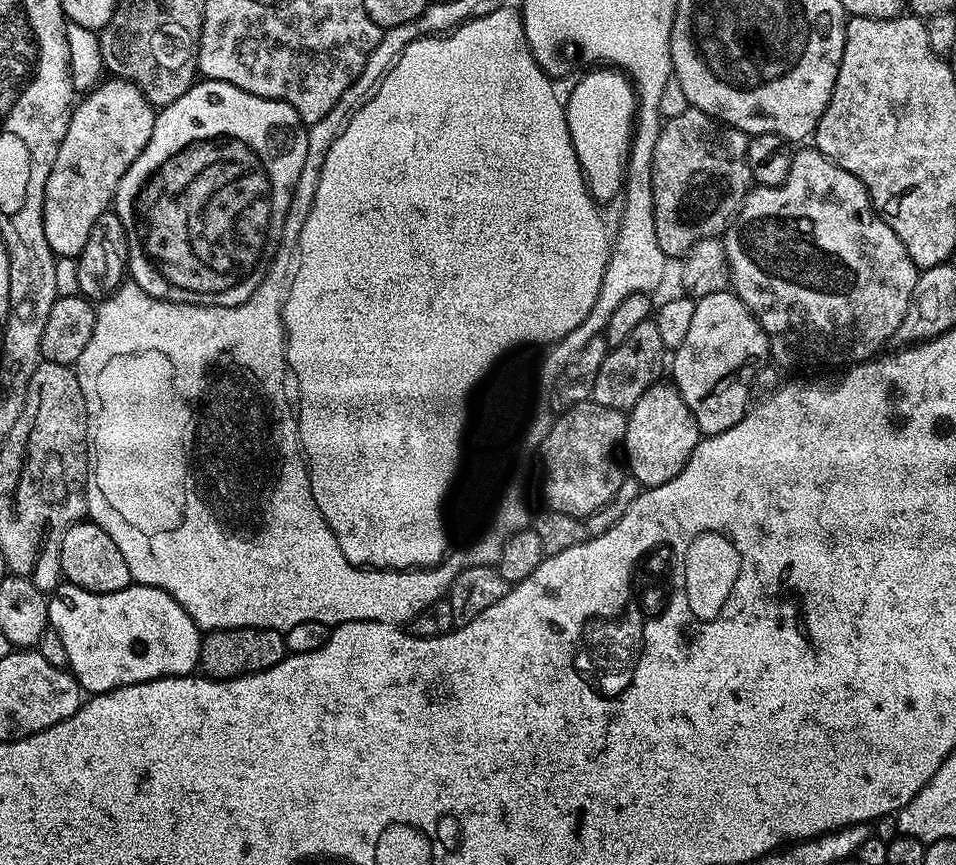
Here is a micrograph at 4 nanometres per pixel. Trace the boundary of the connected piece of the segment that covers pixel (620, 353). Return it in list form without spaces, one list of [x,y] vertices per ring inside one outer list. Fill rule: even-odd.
[[[649,318],[631,331],[630,336],[617,348],[609,351],[606,362],[598,370],[598,378],[594,378],[594,390],[591,399],[598,402],[598,406],[610,406],[610,410],[629,413],[632,407],[661,379],[660,371],[666,368],[666,349],[662,337],[658,334],[655,319]]]

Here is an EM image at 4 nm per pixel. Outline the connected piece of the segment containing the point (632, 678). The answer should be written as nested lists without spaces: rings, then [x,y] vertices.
[[[590,610],[589,616],[580,620],[580,632],[576,632],[576,640],[572,640],[572,672],[596,700],[604,700],[604,704],[616,704],[616,700],[624,700],[628,692],[632,692],[632,684],[636,684],[636,672],[640,672],[640,660],[644,660],[646,647],[646,630],[650,624],[640,624],[640,612],[636,616],[624,616],[624,612],[616,612],[616,620],[608,616],[608,620],[600,620],[600,612]]]

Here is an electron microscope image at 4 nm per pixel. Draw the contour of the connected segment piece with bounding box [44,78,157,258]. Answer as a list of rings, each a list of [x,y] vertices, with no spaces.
[[[108,78],[108,81],[97,83],[83,97],[84,101],[77,103],[72,109],[72,117],[68,123],[66,130],[66,138],[62,138],[62,142],[58,146],[58,158],[54,158],[54,166],[50,170],[50,178],[46,178],[46,190],[44,191],[44,229],[46,230],[46,242],[50,246],[53,256],[59,258],[61,256],[77,257],[86,246],[86,238],[90,238],[90,229],[94,227],[94,221],[98,219],[98,214],[109,211],[110,205],[116,199],[116,187],[118,182],[122,182],[122,174],[126,174],[126,170],[130,170],[130,166],[134,162],[134,158],[138,158],[138,154],[142,154],[142,150],[146,146],[146,142],[150,142],[150,134],[154,130],[154,122],[156,121],[157,109],[145,99],[144,95],[137,90],[135,84],[129,83],[128,80],[119,78]]]

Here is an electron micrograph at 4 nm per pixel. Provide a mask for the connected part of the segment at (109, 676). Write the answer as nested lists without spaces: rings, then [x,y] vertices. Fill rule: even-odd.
[[[61,582],[48,596],[48,622],[66,646],[68,668],[88,694],[112,692],[128,684],[161,680],[163,676],[186,676],[195,673],[200,663],[202,629],[174,597],[160,588],[133,582],[117,592],[91,592]]]

